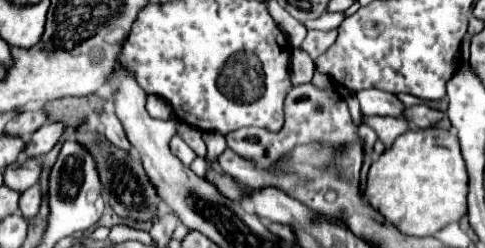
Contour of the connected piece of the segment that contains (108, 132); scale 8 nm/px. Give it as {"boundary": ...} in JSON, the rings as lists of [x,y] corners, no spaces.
{"boundary":[[[101,111],[101,123],[105,125],[105,137],[109,139],[109,143],[117,145],[117,149],[131,151],[131,143],[127,141],[125,131],[121,129],[121,123],[117,121],[115,113],[111,113],[111,111]]]}

